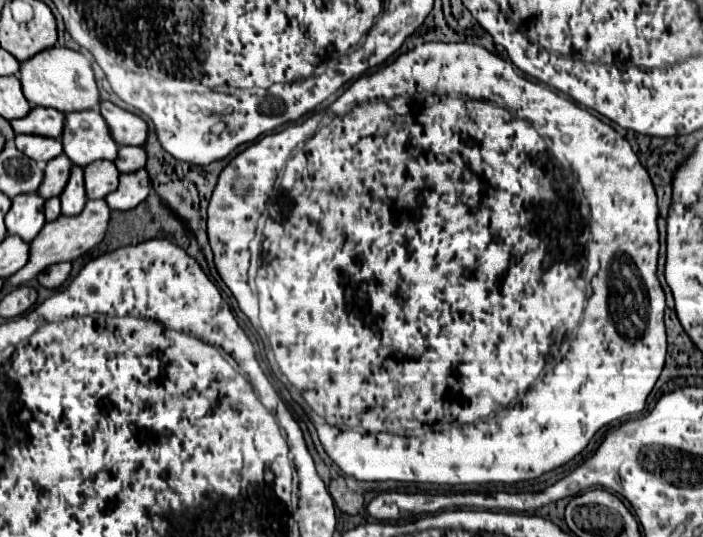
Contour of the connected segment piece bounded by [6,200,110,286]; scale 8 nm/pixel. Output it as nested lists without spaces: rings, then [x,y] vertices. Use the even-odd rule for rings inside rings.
[[[88,200],[82,214],[72,216],[72,218],[60,216],[56,222],[46,222],[44,228],[40,230],[40,234],[30,242],[32,254],[30,254],[28,266],[24,266],[24,270],[18,270],[12,278],[8,278],[6,284],[10,284],[10,286],[26,284],[26,282],[34,280],[40,272],[44,272],[52,264],[72,262],[76,258],[84,256],[88,250],[96,248],[104,240],[106,230],[108,230],[108,222],[110,222],[110,208],[108,208],[106,200]]]

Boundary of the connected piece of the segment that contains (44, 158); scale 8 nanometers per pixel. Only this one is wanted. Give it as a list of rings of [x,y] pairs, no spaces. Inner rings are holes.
[[[22,134],[22,136],[16,136],[14,142],[18,150],[22,150],[28,158],[36,162],[48,162],[62,154],[62,142],[54,138],[36,138],[30,134]]]

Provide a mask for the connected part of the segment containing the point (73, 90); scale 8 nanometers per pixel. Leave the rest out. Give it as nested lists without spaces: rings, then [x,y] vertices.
[[[54,46],[36,54],[32,60],[24,60],[20,66],[20,82],[22,82],[24,96],[32,106],[56,108],[68,114],[68,112],[92,110],[98,108],[100,104],[100,92],[88,58],[70,48]]]

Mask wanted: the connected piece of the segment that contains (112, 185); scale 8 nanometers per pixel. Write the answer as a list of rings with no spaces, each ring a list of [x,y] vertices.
[[[94,162],[84,168],[88,198],[104,198],[118,188],[118,168],[114,162]]]

